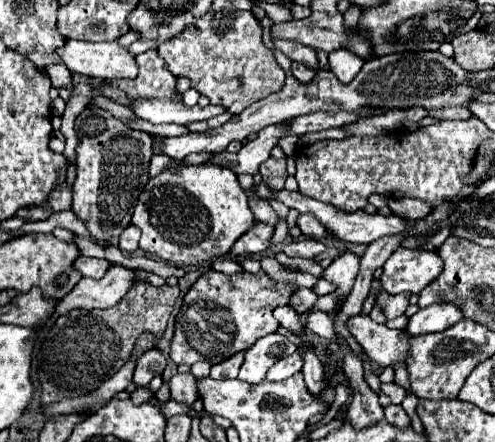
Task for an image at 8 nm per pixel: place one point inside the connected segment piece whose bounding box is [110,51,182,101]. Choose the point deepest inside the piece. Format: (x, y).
(155, 80)

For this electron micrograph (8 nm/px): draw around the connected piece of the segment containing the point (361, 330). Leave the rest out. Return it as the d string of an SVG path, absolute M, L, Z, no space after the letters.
M356 315L350 319L348 329L364 353L380 367L392 367L396 361L406 361L410 337L404 331L378 325L368 315Z

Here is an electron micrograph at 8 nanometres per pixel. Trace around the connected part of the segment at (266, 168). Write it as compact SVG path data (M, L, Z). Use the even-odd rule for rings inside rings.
M274 157L266 159L266 161L262 163L262 167L260 167L260 175L262 175L262 179L264 179L272 189L280 191L280 189L284 187L286 177L288 177L288 173L286 173L286 159L274 159Z

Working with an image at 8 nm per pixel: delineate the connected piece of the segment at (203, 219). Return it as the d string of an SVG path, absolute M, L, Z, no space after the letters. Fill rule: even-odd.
M170 161L168 169L152 177L142 189L132 225L142 231L142 251L172 265L196 265L226 255L238 237L254 225L254 217L234 171L214 163L180 165L180 161Z

